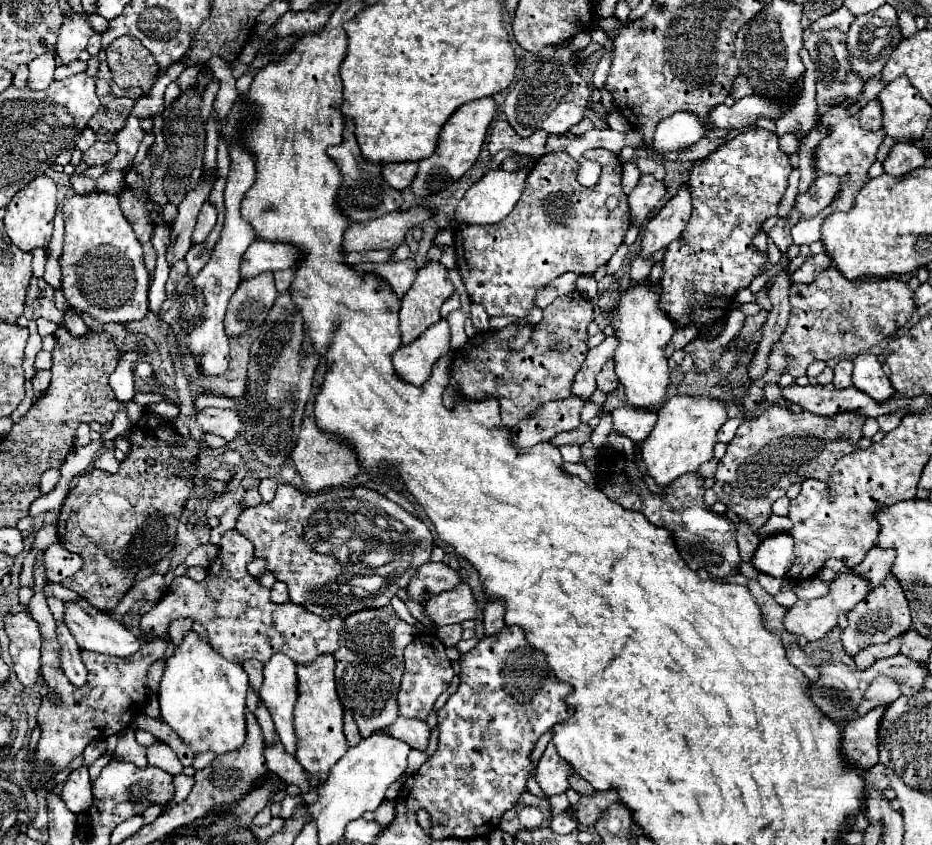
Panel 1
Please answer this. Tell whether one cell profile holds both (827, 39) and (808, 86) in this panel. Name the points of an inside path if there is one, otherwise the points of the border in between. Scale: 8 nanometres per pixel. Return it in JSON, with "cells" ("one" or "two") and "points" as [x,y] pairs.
{"cells":"two","points":[[803,47],[806,50],[808,50],[810,58],[812,58],[812,62],[816,64],[816,78],[818,85],[817,109],[819,115]]}

